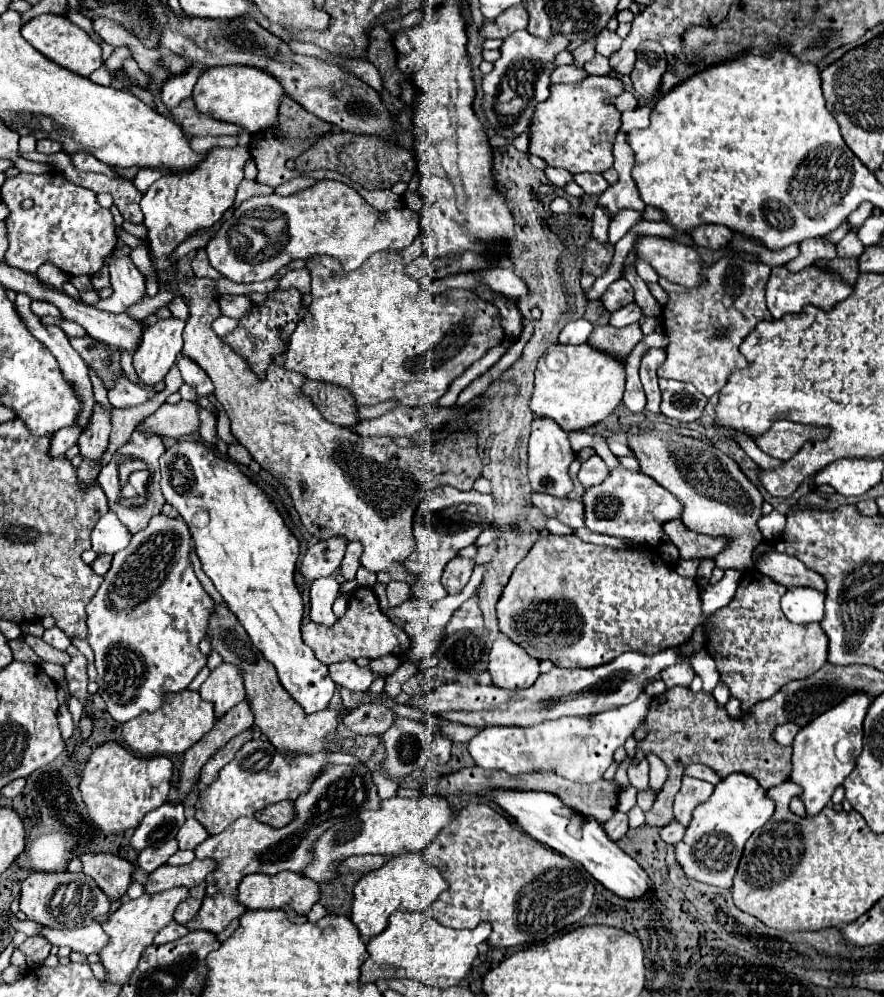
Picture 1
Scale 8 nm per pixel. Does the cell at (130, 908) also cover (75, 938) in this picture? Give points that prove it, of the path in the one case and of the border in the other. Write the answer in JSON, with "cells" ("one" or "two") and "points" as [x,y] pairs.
{"cells":"two","points":[[99,954],[102,950],[104,950],[105,947],[110,946],[109,934],[105,933],[102,924]]}

